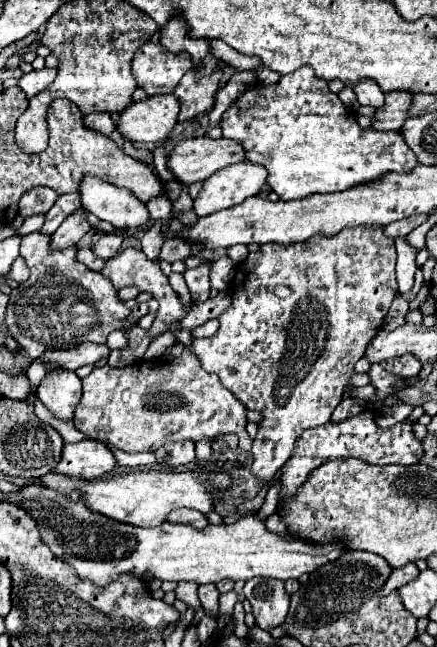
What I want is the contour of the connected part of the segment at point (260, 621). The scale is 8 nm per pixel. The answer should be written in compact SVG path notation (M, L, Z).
M250 579L244 585L244 595L252 605L252 615L260 629L270 631L272 627L282 625L290 603L290 597L286 595L282 581Z

